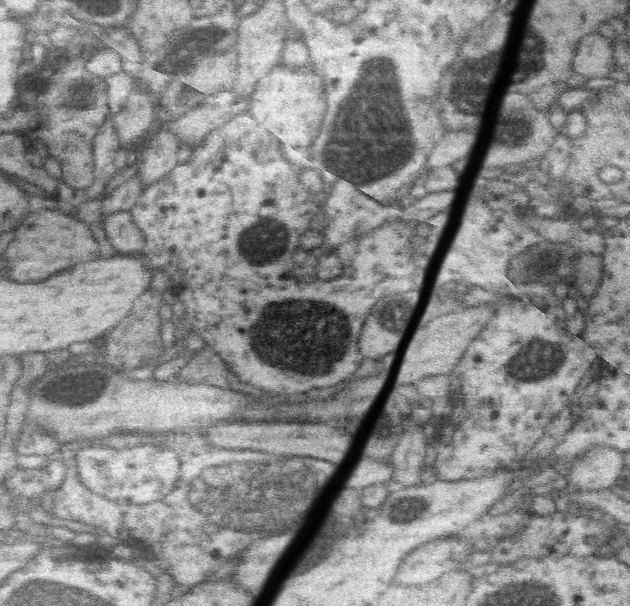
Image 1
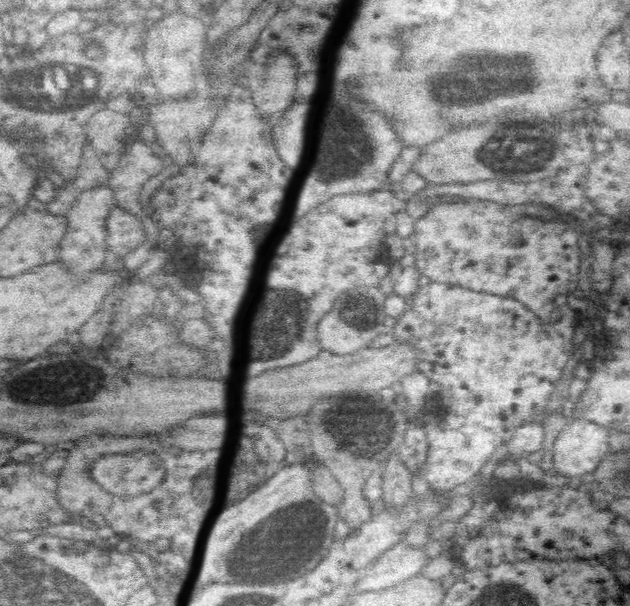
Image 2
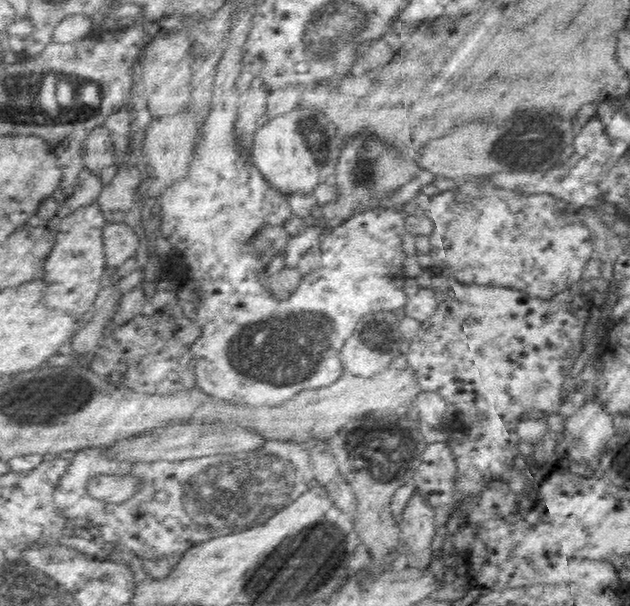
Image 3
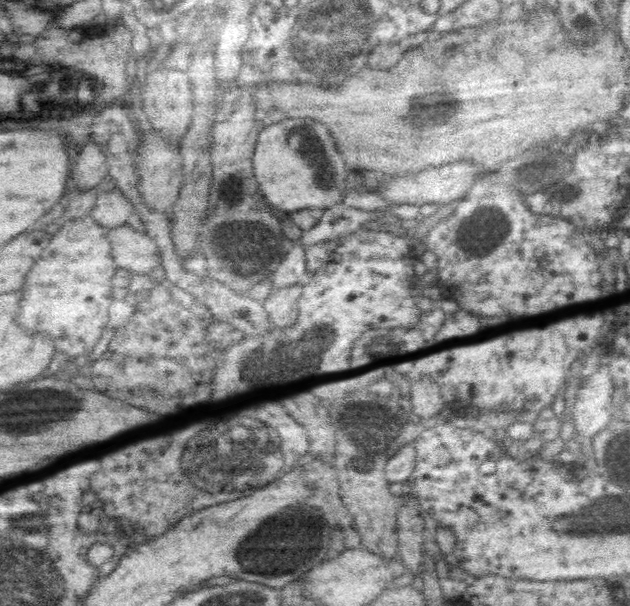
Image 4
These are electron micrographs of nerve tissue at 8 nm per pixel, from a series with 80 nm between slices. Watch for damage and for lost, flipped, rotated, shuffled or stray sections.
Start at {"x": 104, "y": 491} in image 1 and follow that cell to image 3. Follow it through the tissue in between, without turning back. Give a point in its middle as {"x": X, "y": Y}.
{"x": 115, "y": 487}

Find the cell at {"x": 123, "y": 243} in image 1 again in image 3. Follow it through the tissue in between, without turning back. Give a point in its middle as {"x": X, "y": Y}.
{"x": 120, "y": 243}

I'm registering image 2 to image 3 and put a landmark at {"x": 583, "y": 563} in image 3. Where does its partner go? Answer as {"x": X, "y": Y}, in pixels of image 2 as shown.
{"x": 577, "y": 572}

